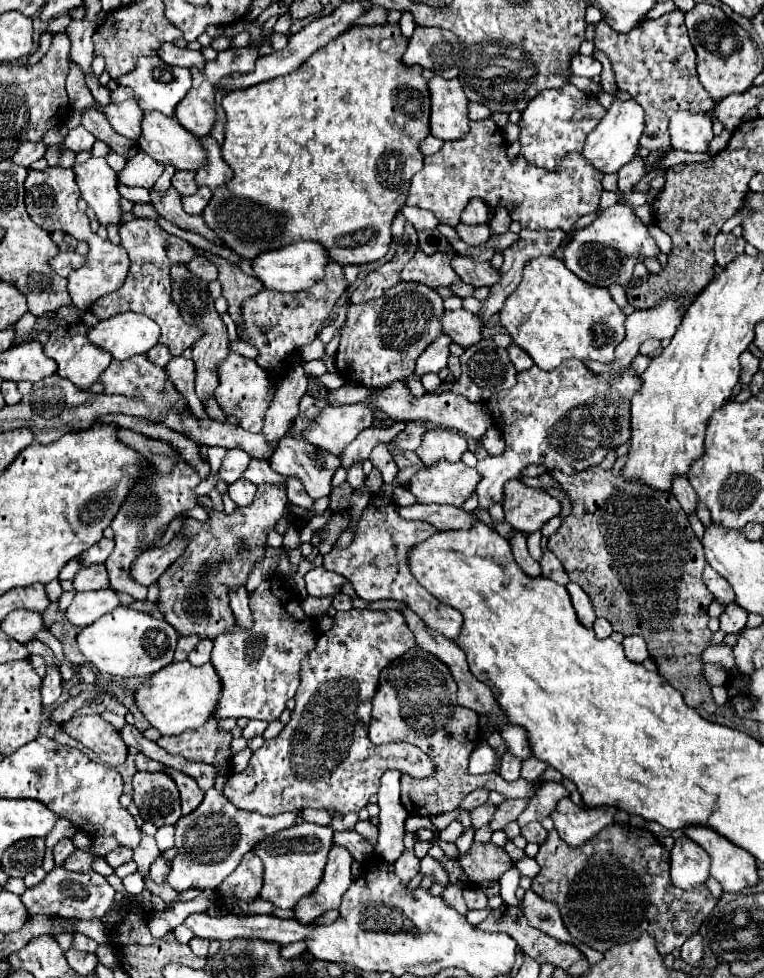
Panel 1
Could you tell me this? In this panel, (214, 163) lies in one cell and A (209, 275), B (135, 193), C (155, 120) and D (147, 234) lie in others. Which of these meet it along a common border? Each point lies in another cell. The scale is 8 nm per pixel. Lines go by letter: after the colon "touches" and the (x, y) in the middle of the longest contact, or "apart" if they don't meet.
A: apart
B: apart
C: touches (206, 153)
D: apart

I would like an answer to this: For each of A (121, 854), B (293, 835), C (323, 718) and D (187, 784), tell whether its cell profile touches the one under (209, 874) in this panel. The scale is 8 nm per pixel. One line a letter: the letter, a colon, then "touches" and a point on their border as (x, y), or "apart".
A: apart
B: touches (272, 835)
C: touches (257, 811)
D: touches (195, 808)

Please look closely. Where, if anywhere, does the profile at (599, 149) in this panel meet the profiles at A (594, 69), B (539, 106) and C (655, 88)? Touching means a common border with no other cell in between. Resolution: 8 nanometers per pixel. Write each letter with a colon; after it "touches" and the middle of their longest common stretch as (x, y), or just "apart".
A: apart
B: touches (591, 130)
C: touches (644, 120)

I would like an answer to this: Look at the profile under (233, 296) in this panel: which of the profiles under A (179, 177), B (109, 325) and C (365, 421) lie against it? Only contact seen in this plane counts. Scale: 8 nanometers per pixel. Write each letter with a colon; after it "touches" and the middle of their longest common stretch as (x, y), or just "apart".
A: apart
B: apart
C: apart

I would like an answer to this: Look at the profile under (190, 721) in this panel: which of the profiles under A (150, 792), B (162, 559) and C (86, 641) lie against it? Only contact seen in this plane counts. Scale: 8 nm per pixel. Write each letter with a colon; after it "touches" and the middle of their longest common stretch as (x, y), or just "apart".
A: apart
B: apart
C: touches (162, 668)

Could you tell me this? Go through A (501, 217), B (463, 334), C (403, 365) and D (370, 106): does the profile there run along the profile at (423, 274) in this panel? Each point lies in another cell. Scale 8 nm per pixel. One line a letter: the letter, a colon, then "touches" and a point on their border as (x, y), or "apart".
A: apart
B: apart
C: touches (419, 282)
D: apart

